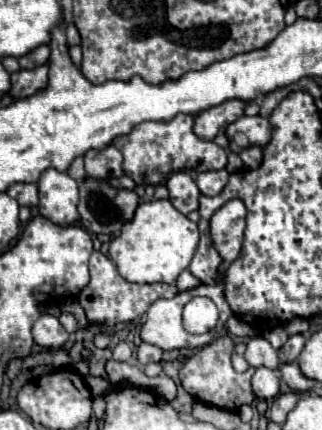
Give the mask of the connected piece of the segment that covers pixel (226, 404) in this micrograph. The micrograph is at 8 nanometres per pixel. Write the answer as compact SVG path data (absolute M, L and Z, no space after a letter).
M220 336L216 338L212 344L200 348L180 370L180 380L182 386L186 388L186 392L190 392L196 400L236 412L242 404L252 404L254 400L254 392L250 386L250 378L252 378L252 368L244 374L236 372L230 364L230 354L232 354L234 342L230 336Z

